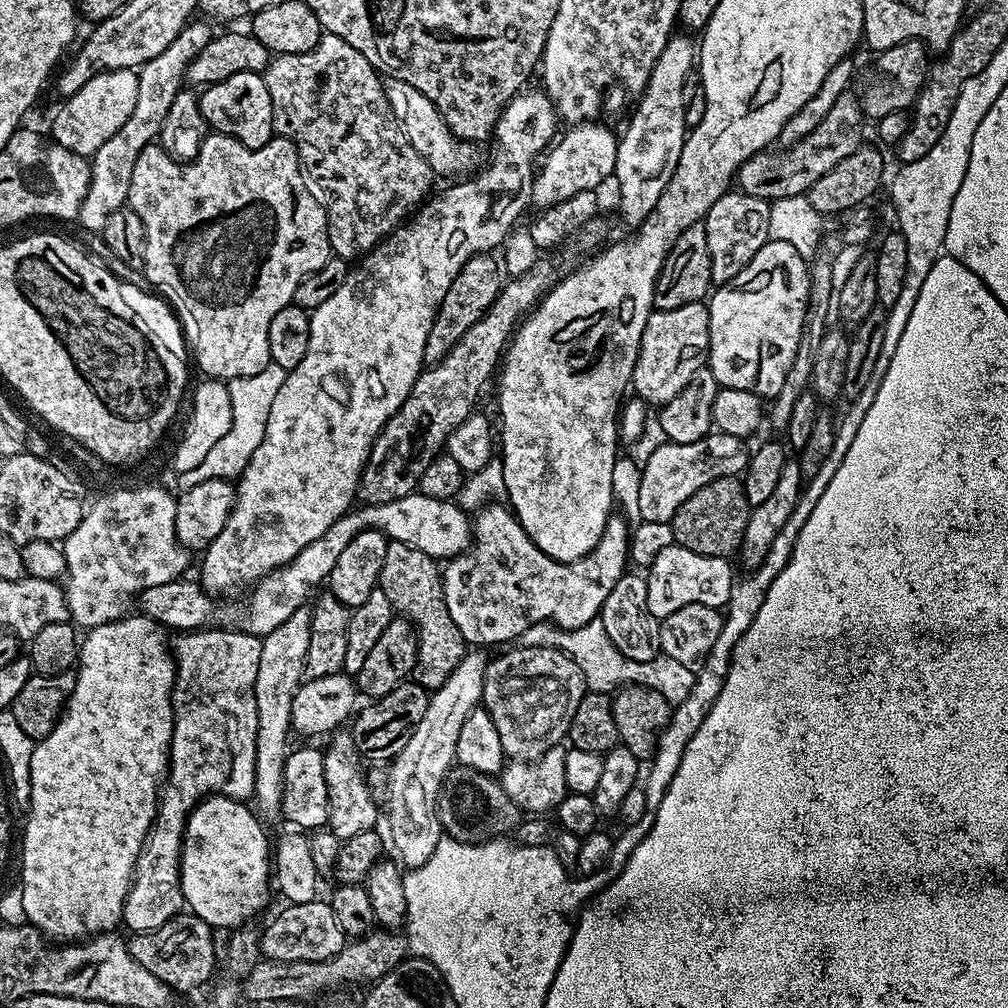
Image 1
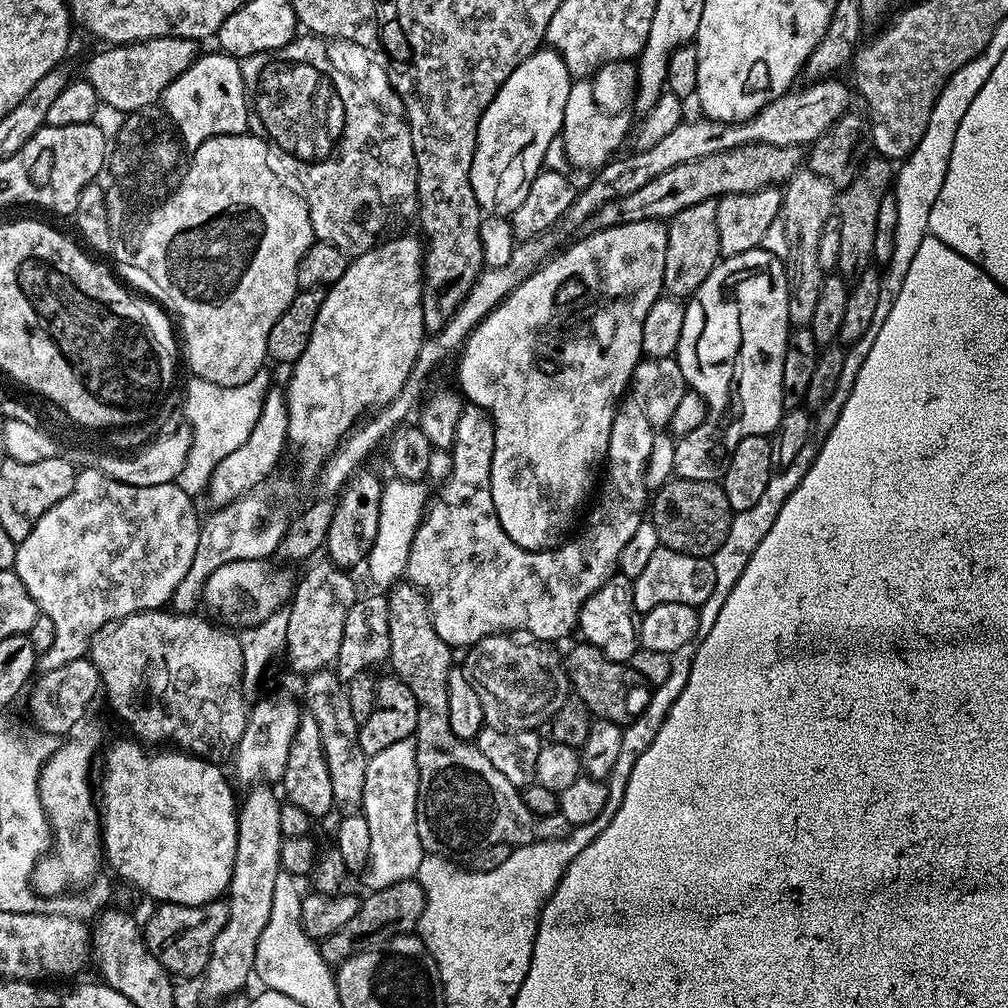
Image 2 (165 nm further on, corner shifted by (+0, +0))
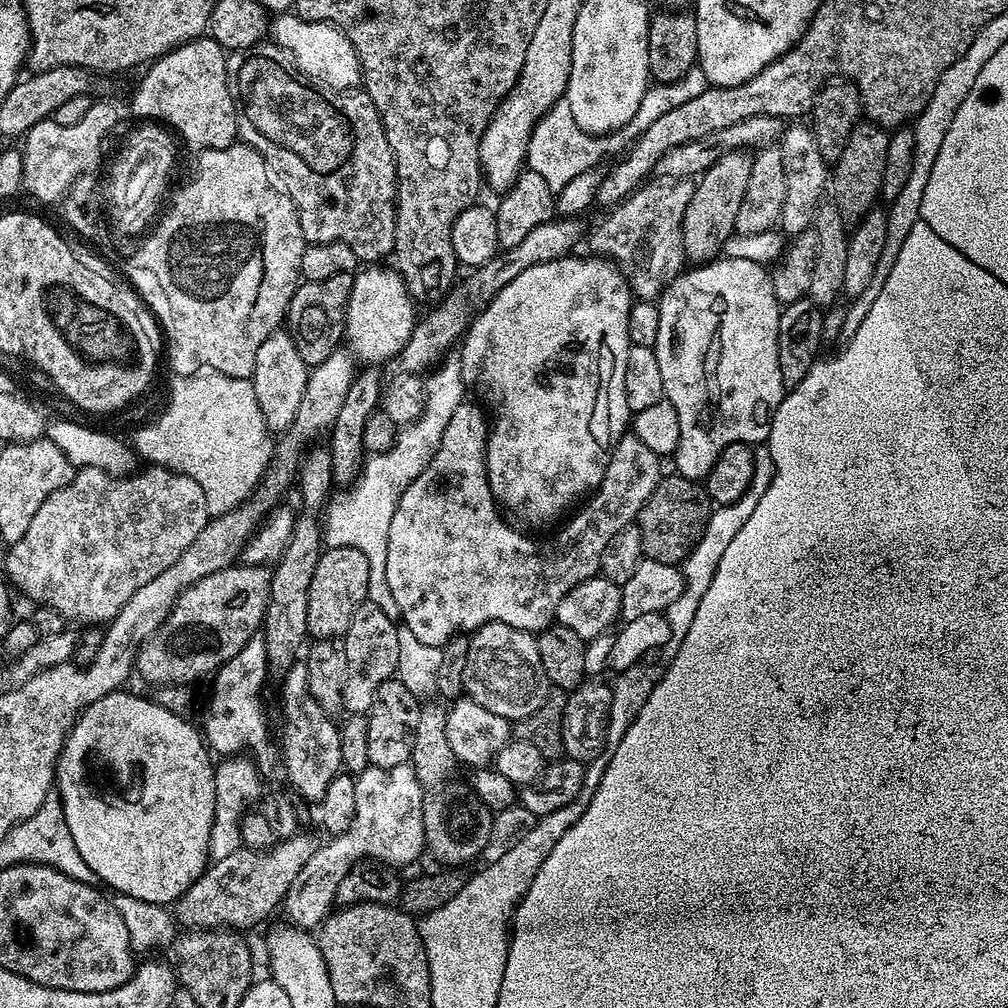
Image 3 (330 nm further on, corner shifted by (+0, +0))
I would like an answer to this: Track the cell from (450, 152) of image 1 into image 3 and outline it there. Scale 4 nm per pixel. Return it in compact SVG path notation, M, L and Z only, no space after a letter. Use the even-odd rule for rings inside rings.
M280 14L271 21L270 40L292 55L298 70L309 80L328 90L356 90L362 84L360 55L340 28L326 22L303 20L295 14Z

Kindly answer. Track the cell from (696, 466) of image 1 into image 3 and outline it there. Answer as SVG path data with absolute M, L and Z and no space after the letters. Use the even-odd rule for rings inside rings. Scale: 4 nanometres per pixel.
M717 258L689 267L658 297L658 330L654 347L662 370L664 399L678 410L678 446L675 471L687 480L703 481L731 443L751 446L767 441L778 406L786 399L778 370L778 322L782 305L774 294L772 273L758 262L743 258Z

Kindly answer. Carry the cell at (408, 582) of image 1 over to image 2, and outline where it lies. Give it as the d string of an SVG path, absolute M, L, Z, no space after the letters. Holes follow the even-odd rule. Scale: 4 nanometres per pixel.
M400 582L395 585L387 593L388 609L390 610L390 654L387 663L392 664L391 671L402 682L406 682L406 686L410 686L410 690L414 690L414 698L418 702L418 722L416 723L416 731L414 739L416 742L416 769L420 777L418 778L418 798L416 799L416 825L420 831L420 841L424 847L425 853L434 856L443 856L445 858L457 858L456 856L471 857L473 853L482 851L484 847L497 845L499 843L508 843L513 846L521 844L531 844L534 840L533 825L534 815L526 806L526 802L521 796L521 789L515 788L506 777L490 762L490 758L486 758L486 754L482 754L482 750L476 748L475 743L470 740L458 738L458 734L454 734L454 730L450 730L450 694L448 693L448 674L454 667L452 655L453 649L446 642L442 642L442 638L438 638L438 630L434 630L434 622L432 615L428 609L428 597L424 595L421 589L417 588L411 582Z

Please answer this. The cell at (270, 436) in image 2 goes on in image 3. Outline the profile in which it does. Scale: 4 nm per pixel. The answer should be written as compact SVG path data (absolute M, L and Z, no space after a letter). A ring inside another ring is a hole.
M283 327L274 329L270 338L266 338L262 346L258 346L258 358L254 358L254 370L250 379L258 398L258 410L262 410L262 418L269 432L280 434L291 428L294 414L298 414L298 406L302 406L302 394L306 394L309 371L309 366L294 346L294 338Z

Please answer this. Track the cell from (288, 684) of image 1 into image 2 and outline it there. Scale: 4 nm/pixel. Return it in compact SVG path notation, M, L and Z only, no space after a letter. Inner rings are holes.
M252 786L247 789L248 797L243 797L239 803L236 813L236 853L234 854L234 866L232 867L232 882L228 885L226 893L226 903L228 906L228 920L220 934L214 940L209 962L202 976L204 984L201 995L205 1001L221 1001L231 995L237 995L248 980L251 979L254 971L254 958L256 954L256 944L262 934L262 930L268 923L271 907L274 899L274 884L279 880L282 873L280 867L280 847L285 840L281 827L280 799L271 792L268 786Z

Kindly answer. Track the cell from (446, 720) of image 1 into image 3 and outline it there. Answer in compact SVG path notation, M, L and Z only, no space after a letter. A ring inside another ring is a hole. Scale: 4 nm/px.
M411 763L389 768L374 768L369 766L363 773L355 777L356 789L354 790L354 822L350 830L340 836L333 836L327 842L321 843L314 854L310 854L310 862L298 870L298 878L290 882L290 890L284 895L282 913L284 912L287 923L293 928L316 930L324 923L326 917L333 911L336 904L338 886L342 886L342 878L350 874L355 864L368 861L379 862L385 866L396 864L412 864L420 855L425 855L424 843L424 806L426 793L420 787L416 777L416 769Z

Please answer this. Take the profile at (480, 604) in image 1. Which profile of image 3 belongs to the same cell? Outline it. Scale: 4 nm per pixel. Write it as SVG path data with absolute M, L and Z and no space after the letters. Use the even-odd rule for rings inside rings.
M462 402L458 406L458 410L454 410L454 415L450 417L450 426L446 426L446 434L442 434L442 442L438 446L434 458L428 463L426 470L422 470L422 474L418 474L418 478L414 478L414 482L410 482L410 486L406 486L406 490L398 502L398 510L394 510L394 519L390 522L390 538L388 539L386 548L386 582L390 585L390 594L394 594L394 602L398 602L402 624L409 627L419 641L441 649L443 649L449 640L453 640L455 636L471 634L476 629L490 622L502 622L506 626L514 626L518 630L533 634L539 634L544 629L551 627L556 619L558 602L562 602L562 598L566 598L566 594L570 594L570 590L574 590L574 586L586 582L590 577L600 572L600 559L603 556L603 551L610 544L610 540L620 531L624 531L628 527L635 525L636 517L640 515L642 506L648 501L650 494L656 489L656 485L662 479L662 471L660 472L660 464L662 464L661 457L653 454L642 442L638 442L636 436L625 434L621 440L615 441L610 466L606 470L604 480L601 482L599 488L591 493L590 499L587 501L589 504L586 505L587 503L585 503L575 513L577 516L553 538L552 544L539 544L538 541L531 540L528 536L523 536L519 532L521 529L513 526L502 515L496 498L492 495L490 482L488 481L488 457L486 453L488 450L490 424L483 411L480 413L474 405L468 403Z

